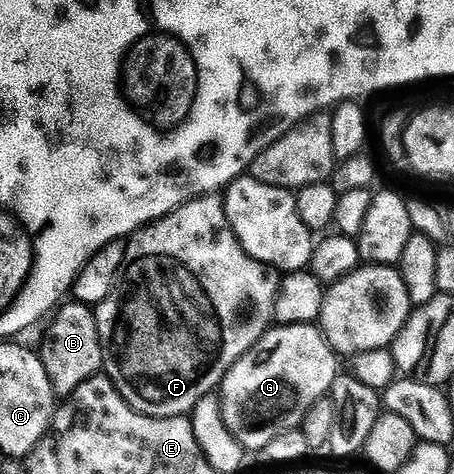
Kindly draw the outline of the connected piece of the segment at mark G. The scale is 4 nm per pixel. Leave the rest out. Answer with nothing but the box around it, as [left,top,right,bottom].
[219,324,338,451]

